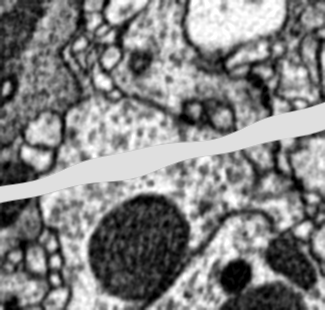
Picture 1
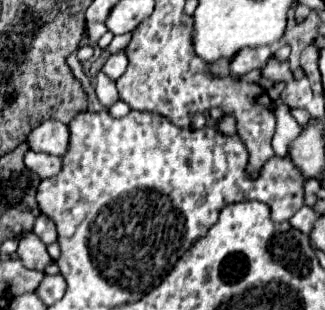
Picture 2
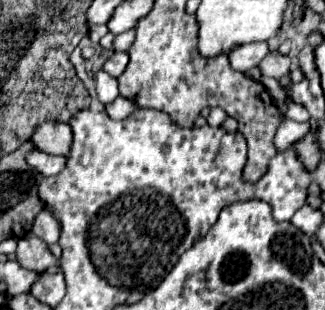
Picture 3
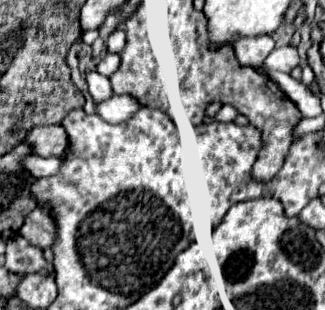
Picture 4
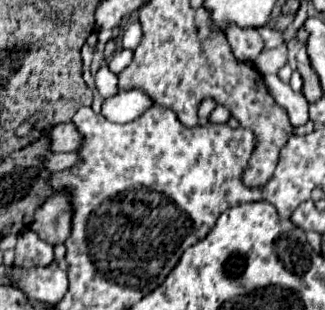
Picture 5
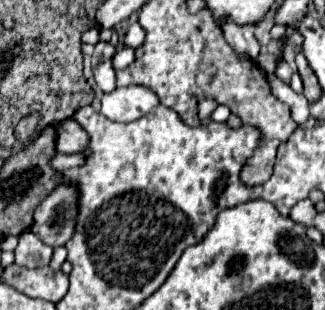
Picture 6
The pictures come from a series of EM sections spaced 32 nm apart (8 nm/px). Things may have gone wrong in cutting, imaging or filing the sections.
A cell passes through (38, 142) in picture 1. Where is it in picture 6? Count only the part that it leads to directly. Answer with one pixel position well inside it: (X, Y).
(71, 138)

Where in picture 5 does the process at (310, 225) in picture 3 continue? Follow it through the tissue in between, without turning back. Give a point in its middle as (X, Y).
(306, 216)

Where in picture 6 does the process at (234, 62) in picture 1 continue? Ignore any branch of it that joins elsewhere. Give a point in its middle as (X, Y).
(242, 38)

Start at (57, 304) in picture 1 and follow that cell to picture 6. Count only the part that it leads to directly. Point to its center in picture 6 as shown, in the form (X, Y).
(43, 283)

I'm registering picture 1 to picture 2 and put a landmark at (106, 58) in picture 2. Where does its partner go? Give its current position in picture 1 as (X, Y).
(103, 48)

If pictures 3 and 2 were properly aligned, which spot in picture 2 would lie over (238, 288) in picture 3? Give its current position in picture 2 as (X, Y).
(238, 288)

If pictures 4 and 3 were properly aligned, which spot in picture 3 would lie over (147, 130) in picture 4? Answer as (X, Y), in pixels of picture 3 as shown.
(150, 129)

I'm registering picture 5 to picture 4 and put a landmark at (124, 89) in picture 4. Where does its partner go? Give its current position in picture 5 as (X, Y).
(130, 88)

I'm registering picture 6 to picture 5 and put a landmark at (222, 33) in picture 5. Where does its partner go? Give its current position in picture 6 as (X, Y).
(220, 37)

